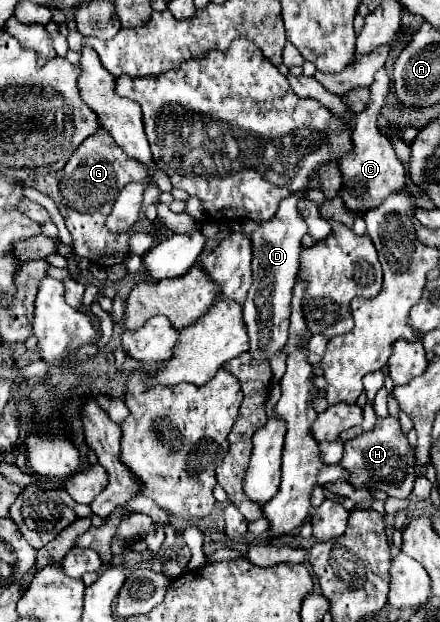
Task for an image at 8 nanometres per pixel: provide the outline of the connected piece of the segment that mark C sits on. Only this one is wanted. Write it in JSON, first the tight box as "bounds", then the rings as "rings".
{"bounds":[340,68,406,212],"rings":[[[384,68],[378,70],[378,74],[375,74],[374,81],[369,86],[372,103],[368,106],[368,110],[356,114],[354,132],[352,132],[352,150],[344,154],[344,158],[340,160],[340,172],[342,172],[340,198],[344,200],[344,206],[354,212],[362,212],[362,210],[366,212],[370,208],[376,208],[388,198],[390,192],[404,188],[406,168],[396,158],[390,140],[384,134],[380,134],[376,126],[376,116],[379,115],[391,86],[392,79],[388,72]]]}

